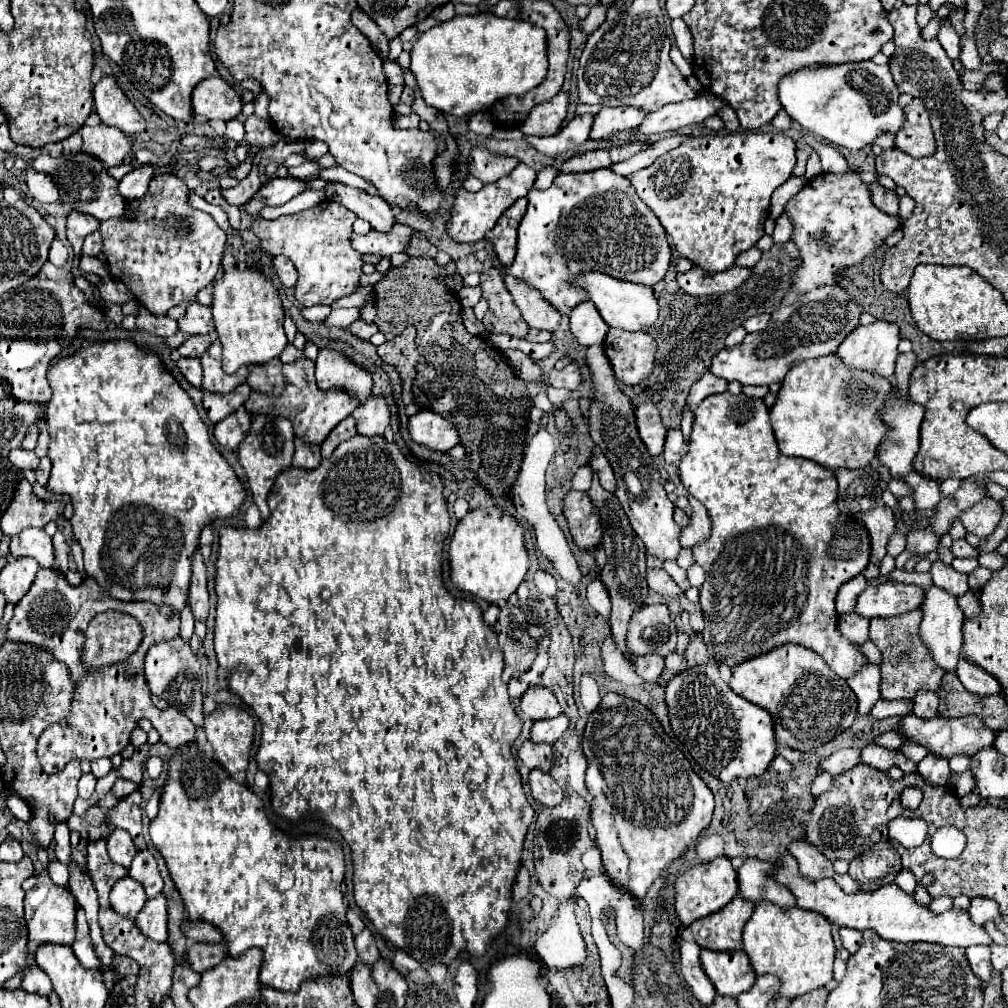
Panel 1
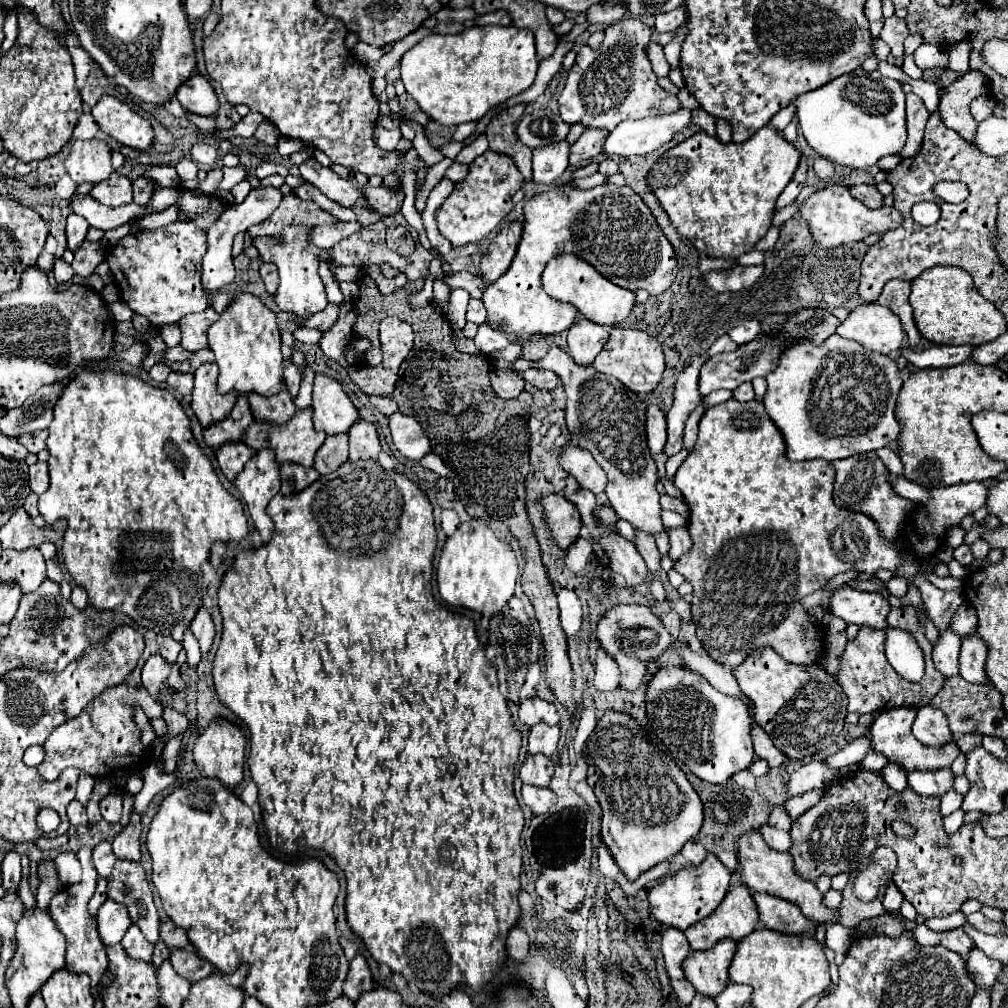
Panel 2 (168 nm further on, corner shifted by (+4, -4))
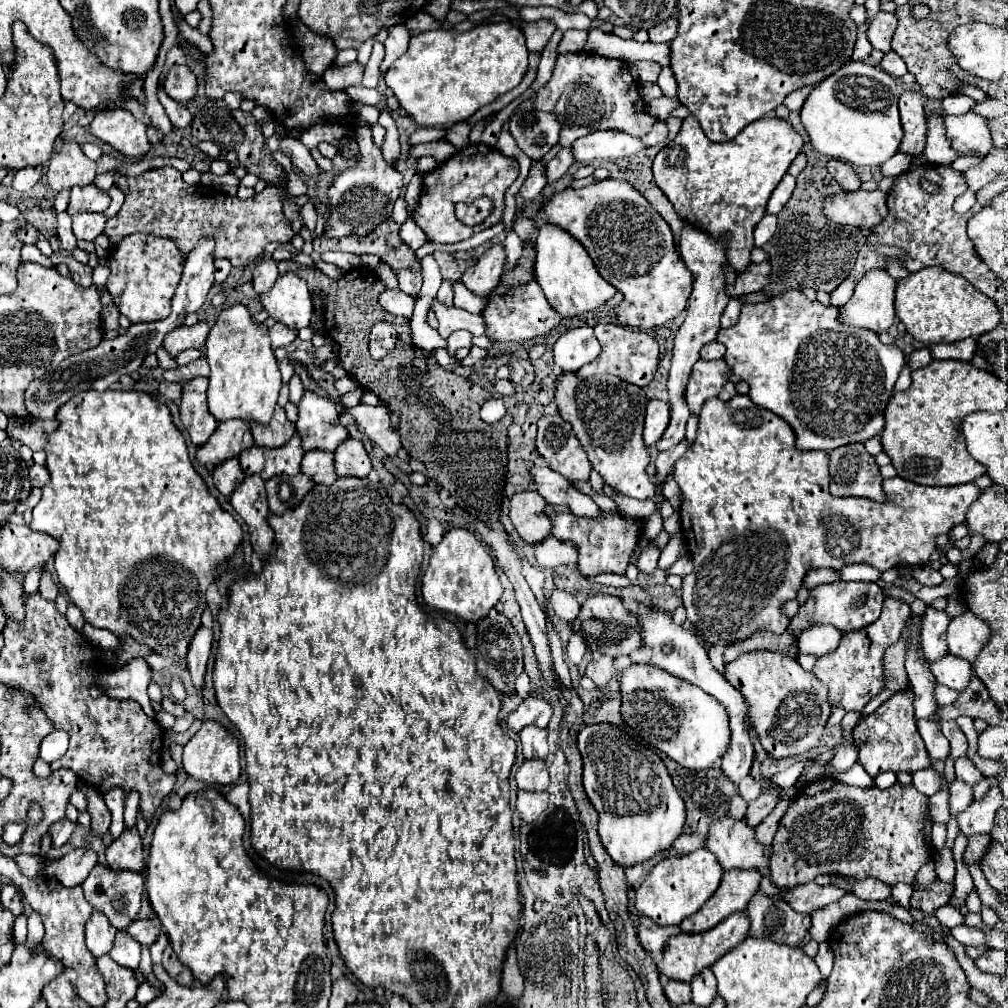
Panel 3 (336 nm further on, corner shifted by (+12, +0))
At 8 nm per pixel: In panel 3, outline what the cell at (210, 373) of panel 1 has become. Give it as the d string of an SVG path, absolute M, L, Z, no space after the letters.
M193 378L183 386L181 422L195 446L203 446L217 428L217 420L207 410L207 380Z

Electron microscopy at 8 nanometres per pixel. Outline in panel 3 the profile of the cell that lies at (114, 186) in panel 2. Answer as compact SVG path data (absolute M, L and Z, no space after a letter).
M95 184L89 186L75 186L71 188L67 214L73 216L77 212L103 212L111 204L111 196L107 192L101 192L95 188Z

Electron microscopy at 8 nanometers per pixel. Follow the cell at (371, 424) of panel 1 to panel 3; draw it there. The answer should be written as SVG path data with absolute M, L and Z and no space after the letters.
M349 438L335 450L335 472L339 478L355 476L367 478L371 472L371 458L359 440Z

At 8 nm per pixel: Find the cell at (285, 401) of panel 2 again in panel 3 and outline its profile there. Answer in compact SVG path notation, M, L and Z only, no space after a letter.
M277 406L269 424L251 424L251 434L261 448L279 448L295 436L295 426L287 420L285 410Z

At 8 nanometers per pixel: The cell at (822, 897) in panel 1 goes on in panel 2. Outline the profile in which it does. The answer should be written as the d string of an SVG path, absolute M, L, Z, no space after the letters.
M759 832L743 834L737 848L739 848L737 858L741 862L741 878L743 878L743 884L749 886L749 890L767 892L771 896L779 896L779 898L785 898L785 900L797 904L801 908L801 912L815 924L827 924L827 922L839 920L839 910L831 910L831 908L823 906L823 894L815 888L815 884L801 878L799 874L795 874L795 862L789 852L773 850L771 846L765 844L765 840L761 838Z

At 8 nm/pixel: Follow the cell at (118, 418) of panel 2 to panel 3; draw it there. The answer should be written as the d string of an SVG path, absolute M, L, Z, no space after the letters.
M83 392L75 398L71 398L67 404L63 404L57 412L59 418L59 428L49 434L45 452L47 452L47 470L51 474L51 482L43 488L43 496L41 502L33 508L33 522L31 522L31 530L33 532L47 532L49 536L53 536L59 542L59 550L55 554L55 572L59 582L63 584L63 588L69 594L69 600L83 612L85 622L89 622L95 628L105 628L111 630L115 636L131 636L133 640L149 646L153 652L167 656L167 658L185 658L191 638L195 636L195 630L199 630L201 626L201 614L207 606L205 600L205 590L207 586L215 580L215 572L221 564L225 564L235 548L241 542L241 526L239 522L225 510L221 510L221 506L217 504L217 500L209 494L203 478L195 472L191 460L189 460L189 452L187 452L187 444L183 434L175 428L169 408L161 402L157 402L153 396L145 394L145 392Z

